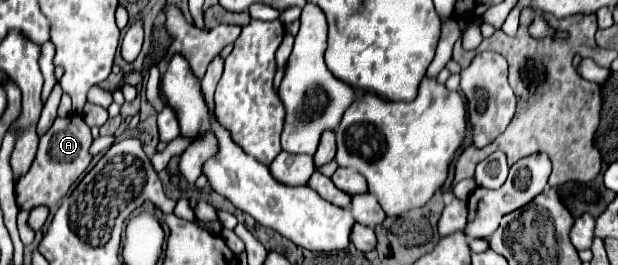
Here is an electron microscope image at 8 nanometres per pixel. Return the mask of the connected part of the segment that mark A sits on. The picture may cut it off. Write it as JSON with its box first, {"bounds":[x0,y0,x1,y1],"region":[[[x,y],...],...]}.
{"bounds":[16,113,92,211],"region":[[[72,113],[68,117],[58,117],[52,125],[52,129],[40,137],[38,153],[34,159],[34,165],[16,181],[16,203],[18,209],[32,211],[40,205],[48,207],[50,211],[56,209],[58,201],[70,191],[70,187],[76,183],[76,179],[86,171],[86,167],[92,161],[90,145],[92,145],[92,133],[86,125],[84,117],[78,113]]]}

